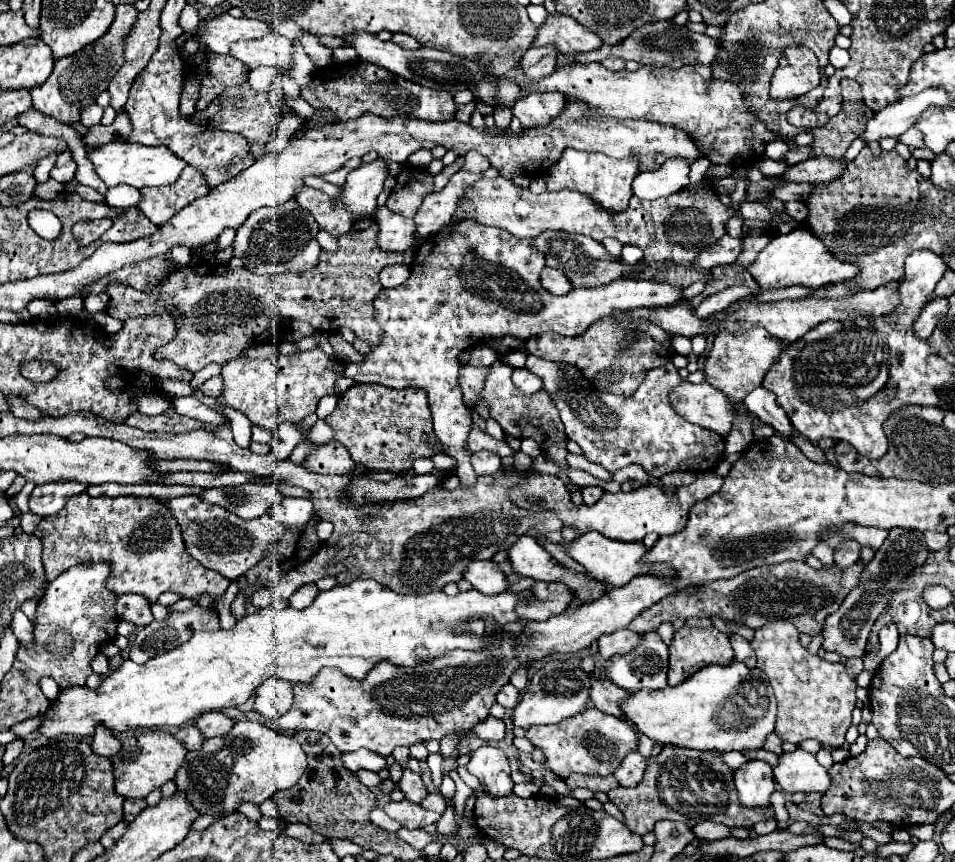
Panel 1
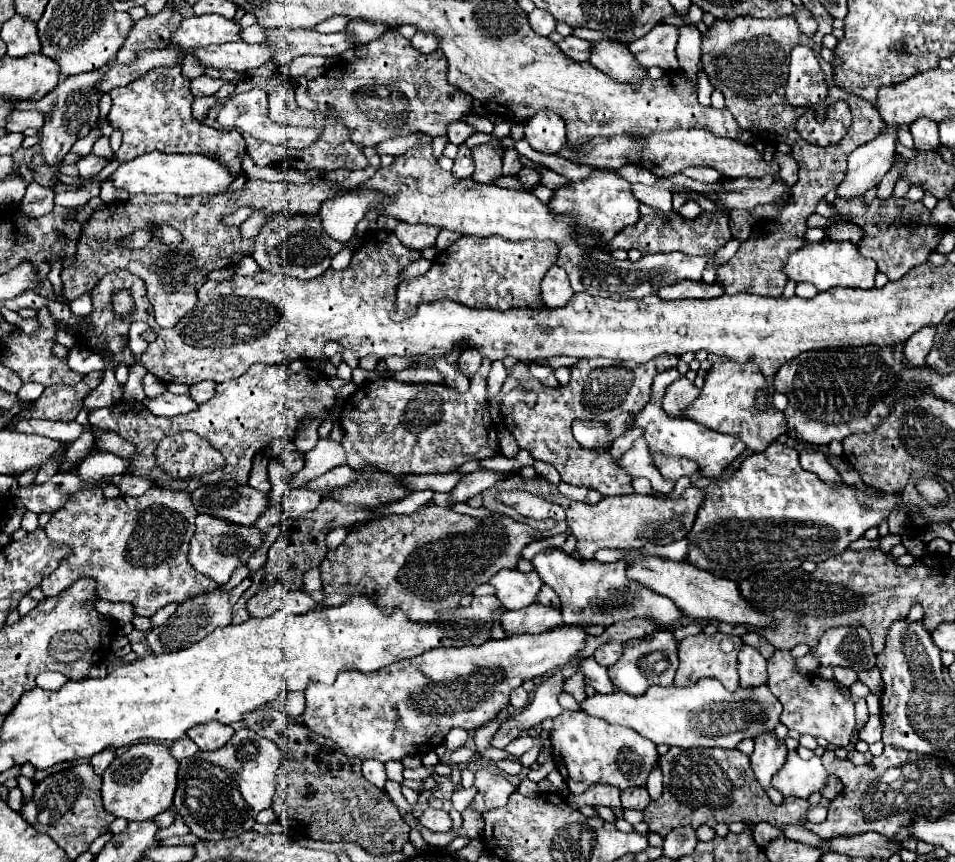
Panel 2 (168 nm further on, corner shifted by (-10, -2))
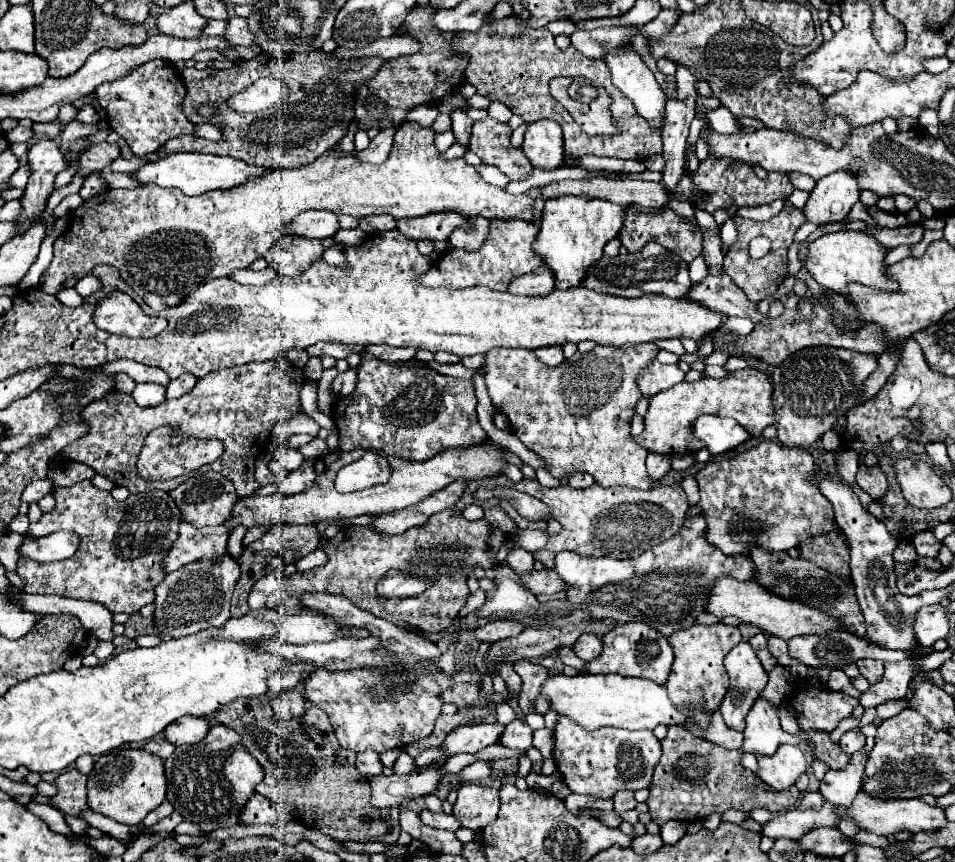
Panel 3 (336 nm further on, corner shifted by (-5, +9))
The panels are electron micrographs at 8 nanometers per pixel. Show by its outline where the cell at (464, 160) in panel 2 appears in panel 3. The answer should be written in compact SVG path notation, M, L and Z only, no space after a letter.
M462 111L452 113L452 133L456 137L456 143L468 147L470 143L470 129L472 129L472 119L468 119Z

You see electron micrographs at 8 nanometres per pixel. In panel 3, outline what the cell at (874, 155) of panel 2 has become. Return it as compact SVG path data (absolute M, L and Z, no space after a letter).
M858 159L854 163L854 167L834 171L830 175L822 177L816 183L814 191L810 193L808 203L804 205L806 219L814 221L818 225L826 225L826 223L844 219L860 197L856 171L860 171L862 167L864 167L864 163Z

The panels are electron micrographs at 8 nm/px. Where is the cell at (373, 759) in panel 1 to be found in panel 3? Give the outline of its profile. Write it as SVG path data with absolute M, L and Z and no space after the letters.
M374 751L358 753L356 765L358 765L358 769L362 771L362 775L366 775L366 777L372 777L372 775L380 775L380 773L382 773L380 757L378 757L378 753L374 753Z

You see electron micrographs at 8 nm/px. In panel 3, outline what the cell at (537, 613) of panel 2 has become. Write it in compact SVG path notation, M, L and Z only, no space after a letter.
M496 619L496 621L486 623L484 627L478 627L478 629L474 631L474 635L476 635L476 639L480 639L480 641L494 643L494 641L500 641L500 639L506 639L506 637L516 637L522 629L524 629L524 623L522 623L522 621Z

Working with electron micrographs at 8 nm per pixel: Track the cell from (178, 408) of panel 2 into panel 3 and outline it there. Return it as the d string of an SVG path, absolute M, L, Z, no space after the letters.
M138 383L132 391L132 397L140 407L156 407L166 401L166 387L158 383Z

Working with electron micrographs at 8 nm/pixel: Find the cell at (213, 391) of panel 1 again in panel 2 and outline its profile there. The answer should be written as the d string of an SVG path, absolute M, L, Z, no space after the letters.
M201 382L201 384L195 384L195 386L189 386L189 396L197 404L207 402L213 394L215 394L215 384L213 382Z

